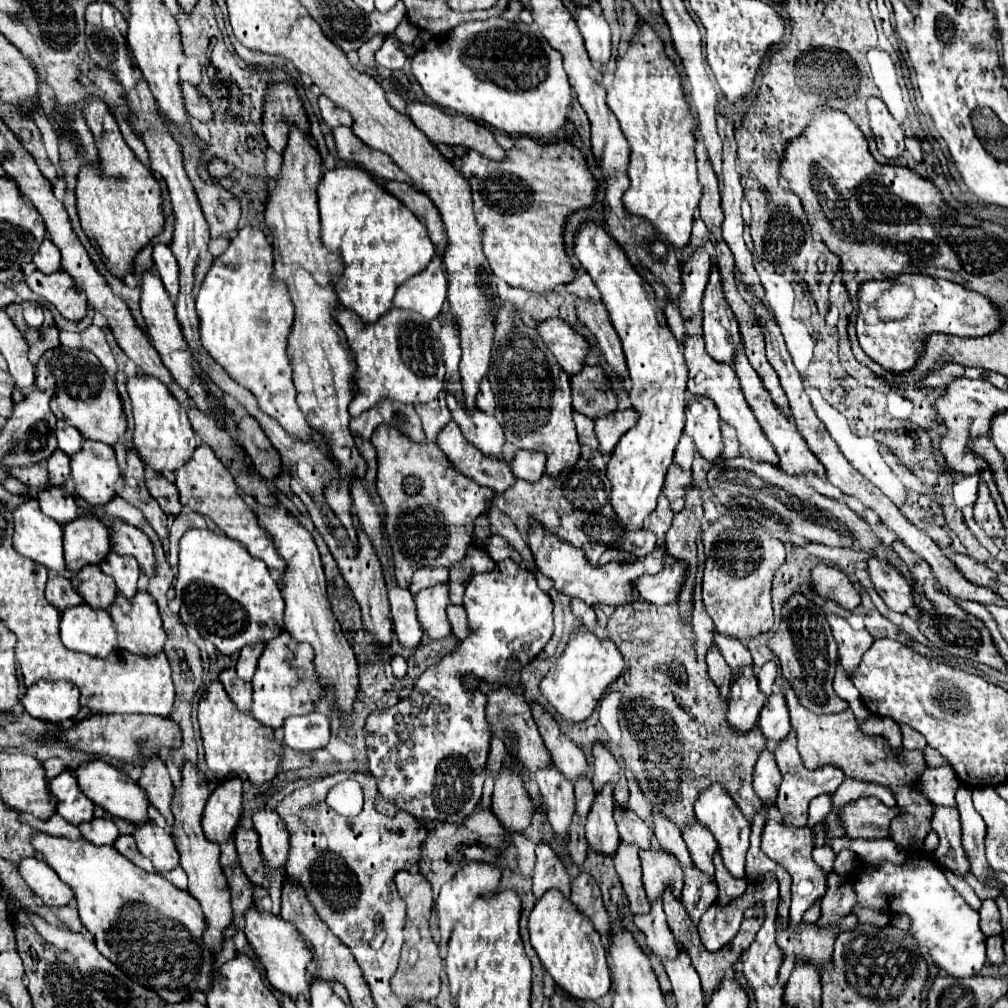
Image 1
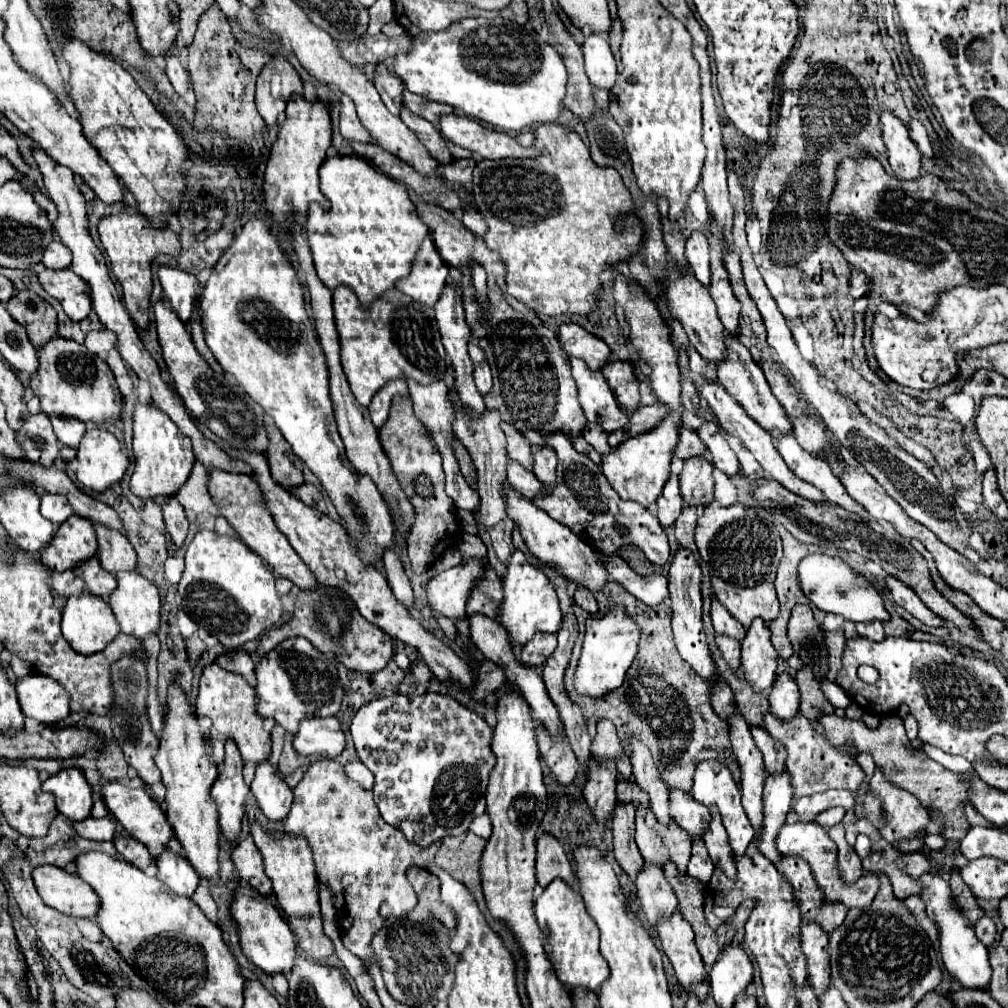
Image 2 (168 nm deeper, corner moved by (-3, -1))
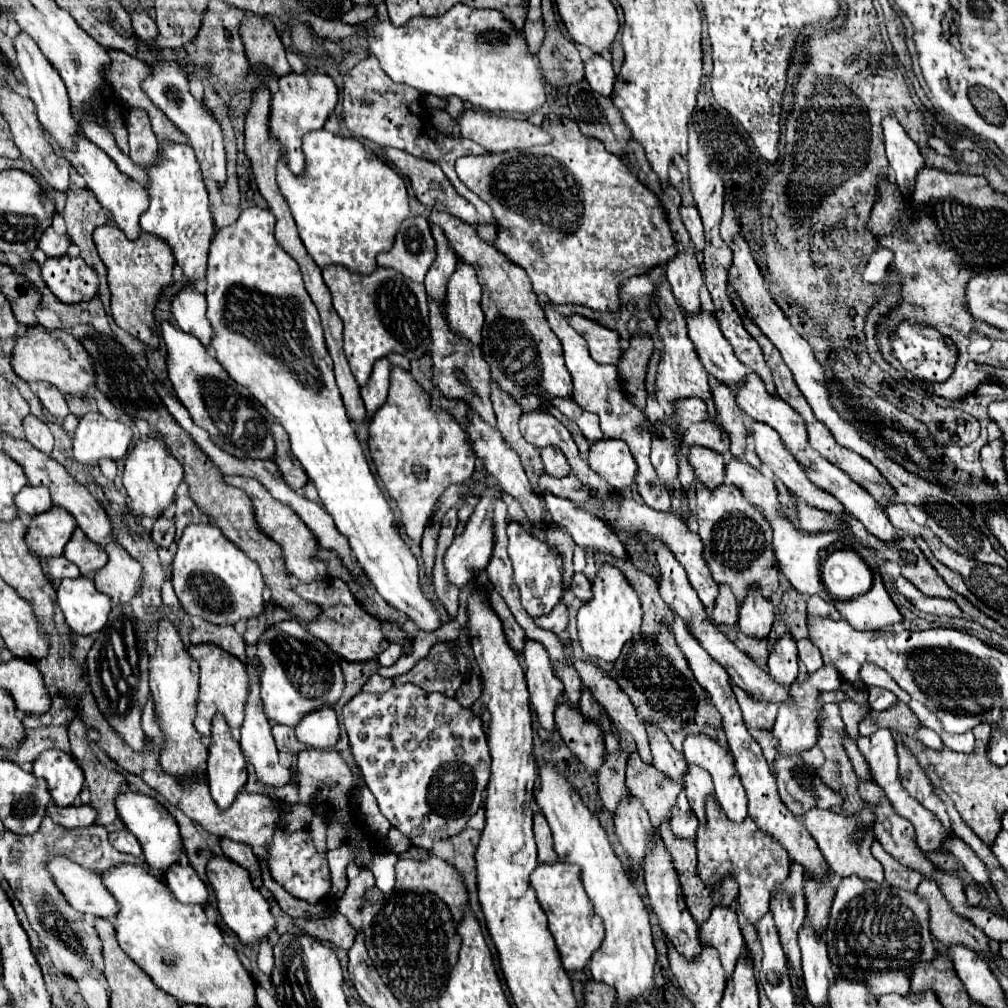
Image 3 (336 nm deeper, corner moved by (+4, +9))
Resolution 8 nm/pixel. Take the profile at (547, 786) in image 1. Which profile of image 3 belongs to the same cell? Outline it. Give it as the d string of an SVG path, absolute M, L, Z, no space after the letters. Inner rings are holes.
M526 638L524 662L526 662L526 682L528 682L530 702L538 712L542 728L554 730L556 728L556 722L554 722L556 698L562 694L564 684L556 676L552 668L552 660L540 642Z

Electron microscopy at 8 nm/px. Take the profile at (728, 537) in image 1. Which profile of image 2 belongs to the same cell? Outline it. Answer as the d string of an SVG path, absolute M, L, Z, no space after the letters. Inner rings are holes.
M711 502L697 520L695 540L701 558L709 560L715 598L729 610L733 618L743 624L745 630L755 618L761 618L765 624L777 618L779 602L773 582L783 548L777 526L773 522L761 520L751 508L741 504L723 508L717 502Z

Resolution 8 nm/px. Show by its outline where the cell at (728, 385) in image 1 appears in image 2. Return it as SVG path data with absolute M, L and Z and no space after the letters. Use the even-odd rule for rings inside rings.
M701 382L701 384L695 384L695 388L697 388L697 392L707 400L709 408L711 408L713 414L717 416L721 430L723 430L725 434L731 434L731 436L739 438L739 440L743 442L743 446L755 456L755 460L761 464L761 468L765 470L765 474L767 474L769 478L775 478L777 482L781 482L783 486L787 486L787 490L791 490L791 492L795 492L795 494L799 494L799 496L803 496L803 498L811 498L813 502L821 502L821 500L825 498L825 496L821 494L821 490L817 490L817 488L811 486L809 482L803 482L801 478L797 478L797 476L787 468L787 464L783 462L783 458L779 458L779 452L777 452L775 446L773 446L771 434L769 434L767 430L763 430L763 428L743 410L743 406L741 406L721 384L717 384L717 382Z

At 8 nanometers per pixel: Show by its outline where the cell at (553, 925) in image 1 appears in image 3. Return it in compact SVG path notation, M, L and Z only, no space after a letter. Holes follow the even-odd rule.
M538 864L538 868L530 874L530 882L536 890L538 902L548 916L548 928L556 940L558 954L562 958L562 966L566 972L584 970L592 952L596 952L604 940L604 928L600 918L596 916L588 894L584 892L580 868L576 864Z

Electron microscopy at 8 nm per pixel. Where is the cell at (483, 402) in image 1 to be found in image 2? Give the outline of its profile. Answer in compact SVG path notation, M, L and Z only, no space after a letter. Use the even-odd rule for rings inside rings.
M475 340L469 344L469 356L471 356L471 362L473 362L475 386L477 386L481 396L487 396L491 392L491 368L489 368L487 360L483 358L483 352L479 350Z

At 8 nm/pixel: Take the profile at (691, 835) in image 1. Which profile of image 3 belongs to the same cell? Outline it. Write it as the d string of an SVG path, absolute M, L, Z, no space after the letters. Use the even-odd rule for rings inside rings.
M650 726L650 748L652 748L652 758L654 758L654 766L672 776L672 780L682 780L684 776L684 768L686 768L686 760L684 754L674 750L674 746L668 742L666 734L660 728Z

